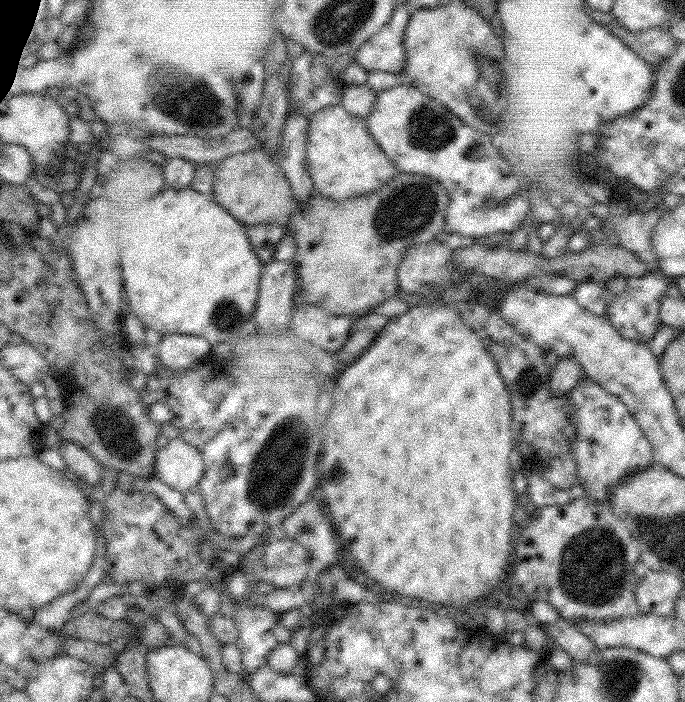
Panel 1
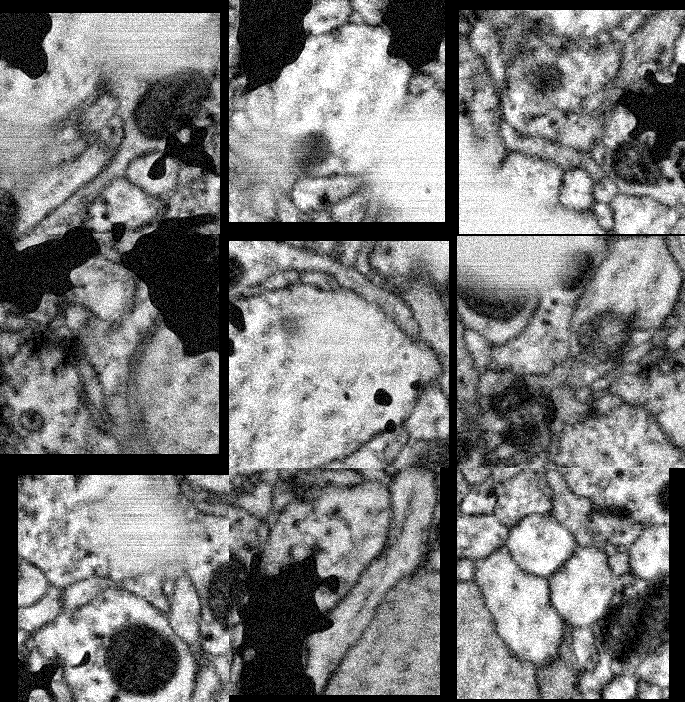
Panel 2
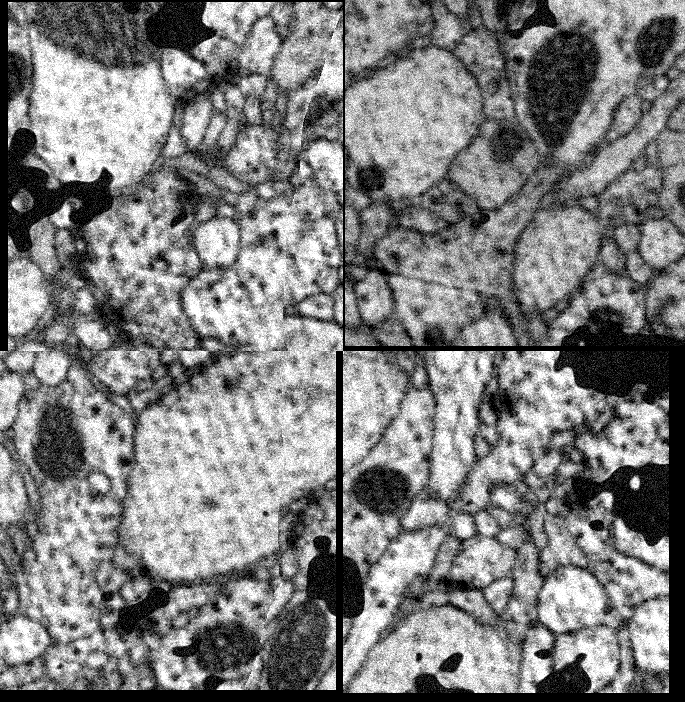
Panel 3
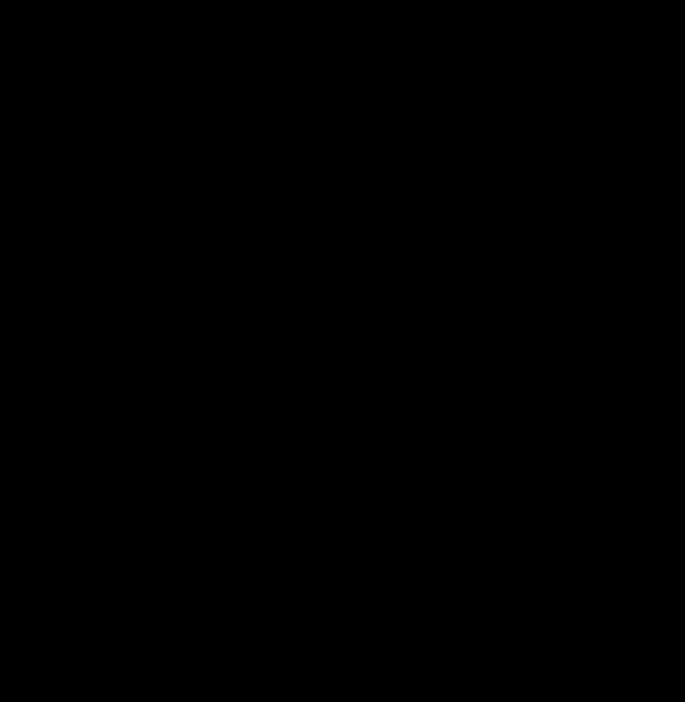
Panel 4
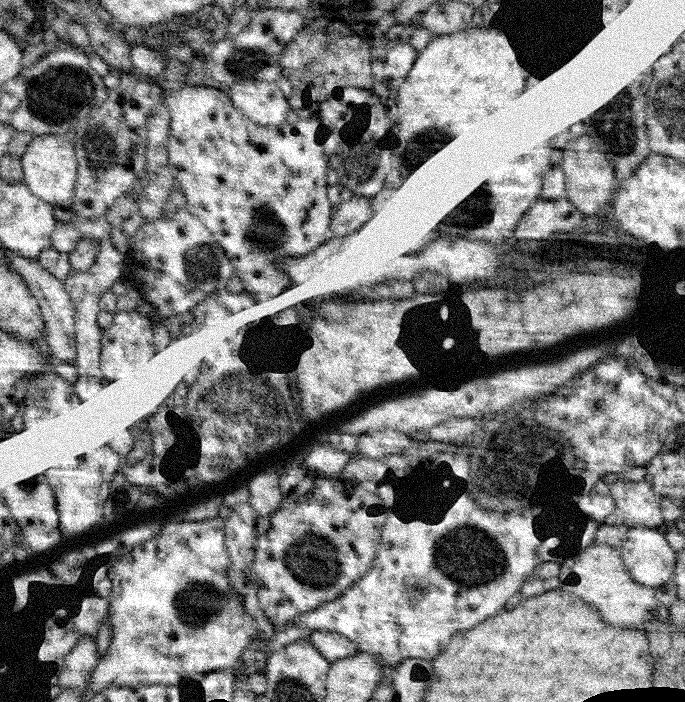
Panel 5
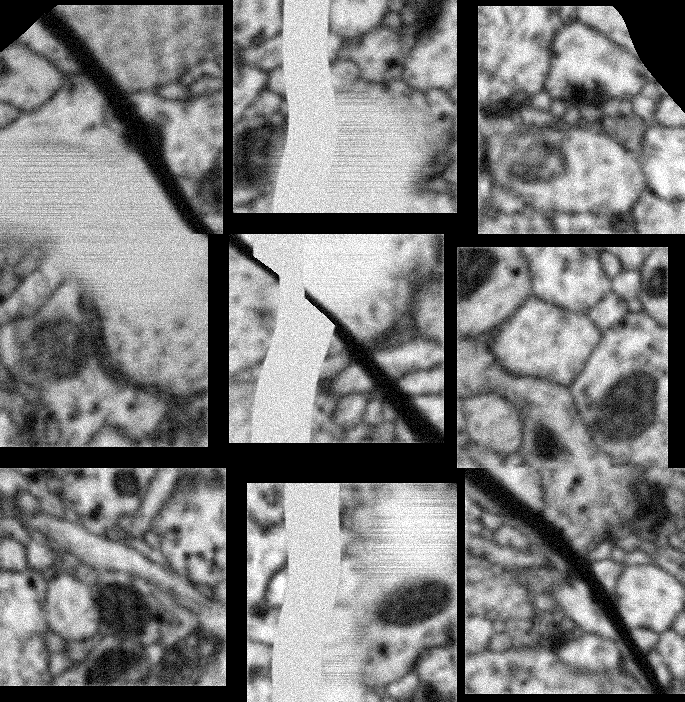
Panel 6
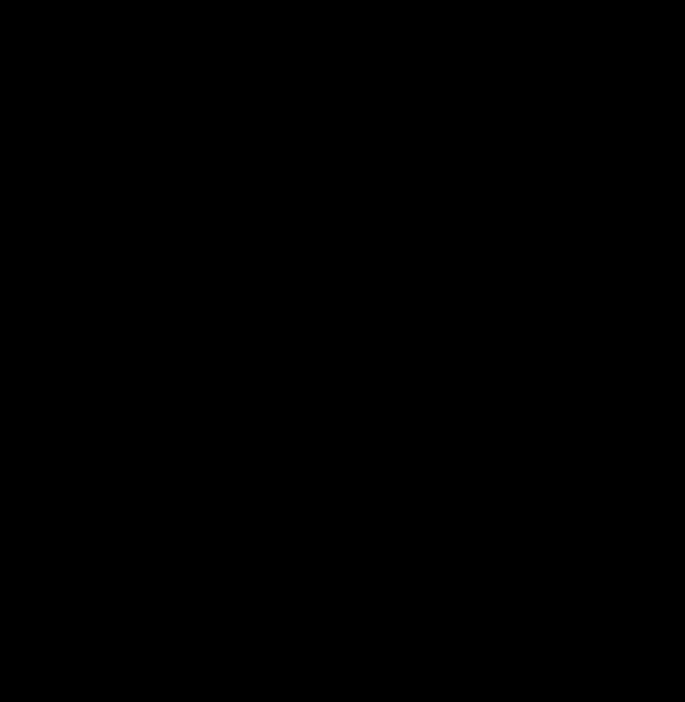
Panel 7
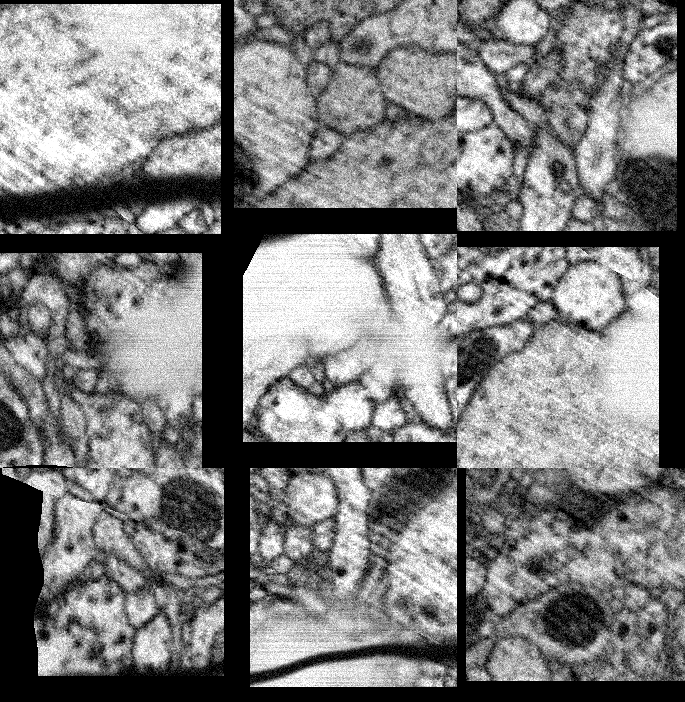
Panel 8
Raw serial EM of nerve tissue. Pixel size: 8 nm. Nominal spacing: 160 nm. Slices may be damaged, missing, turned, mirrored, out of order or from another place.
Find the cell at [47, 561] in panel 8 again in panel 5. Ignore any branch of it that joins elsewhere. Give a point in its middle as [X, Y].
[13, 214]

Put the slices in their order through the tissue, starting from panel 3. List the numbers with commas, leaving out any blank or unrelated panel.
3, 1, 2, 6, 5, 8

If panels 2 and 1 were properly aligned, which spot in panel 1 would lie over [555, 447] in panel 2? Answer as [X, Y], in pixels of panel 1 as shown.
[582, 200]

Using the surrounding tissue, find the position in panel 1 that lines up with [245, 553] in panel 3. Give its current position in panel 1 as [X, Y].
[508, 528]

